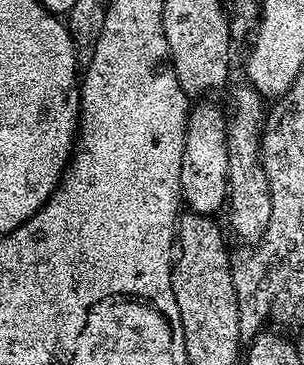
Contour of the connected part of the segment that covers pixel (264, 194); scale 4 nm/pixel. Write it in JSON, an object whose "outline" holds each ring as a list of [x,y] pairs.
{"outline":[[[242,81],[238,87],[231,87],[228,88],[229,107],[225,124],[229,158],[227,210],[234,233],[253,245],[265,231],[270,217],[269,186],[261,164],[261,133],[265,129],[267,107],[263,105],[260,92],[248,82]]]}

